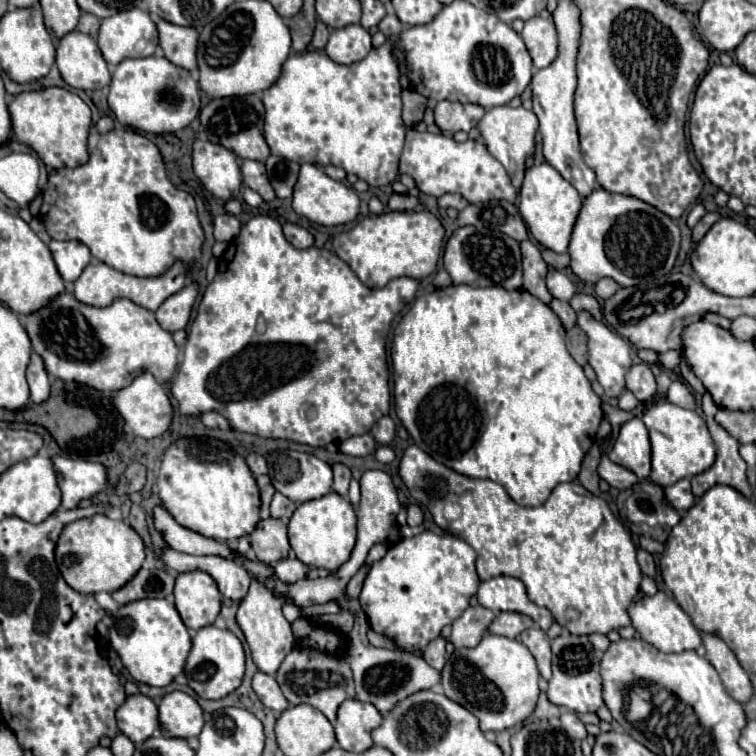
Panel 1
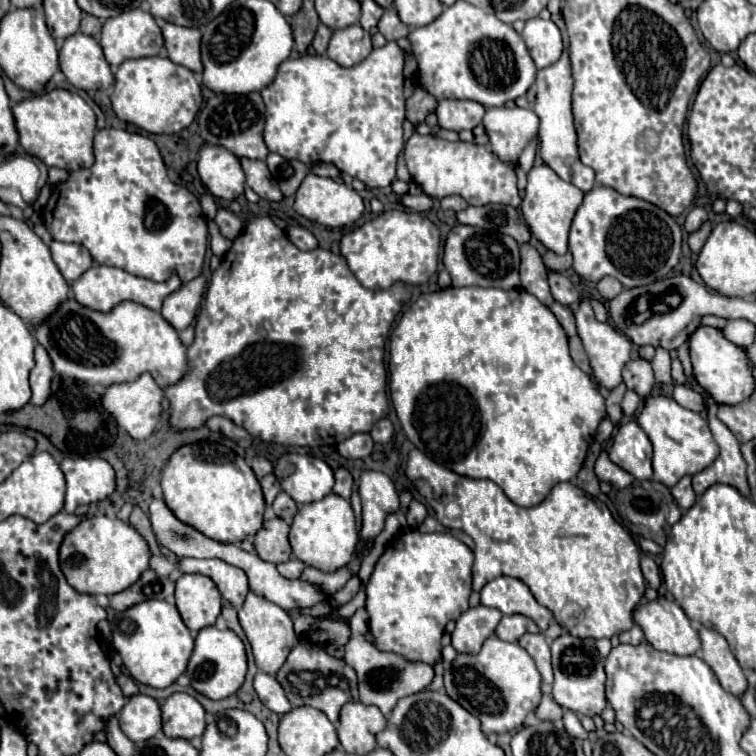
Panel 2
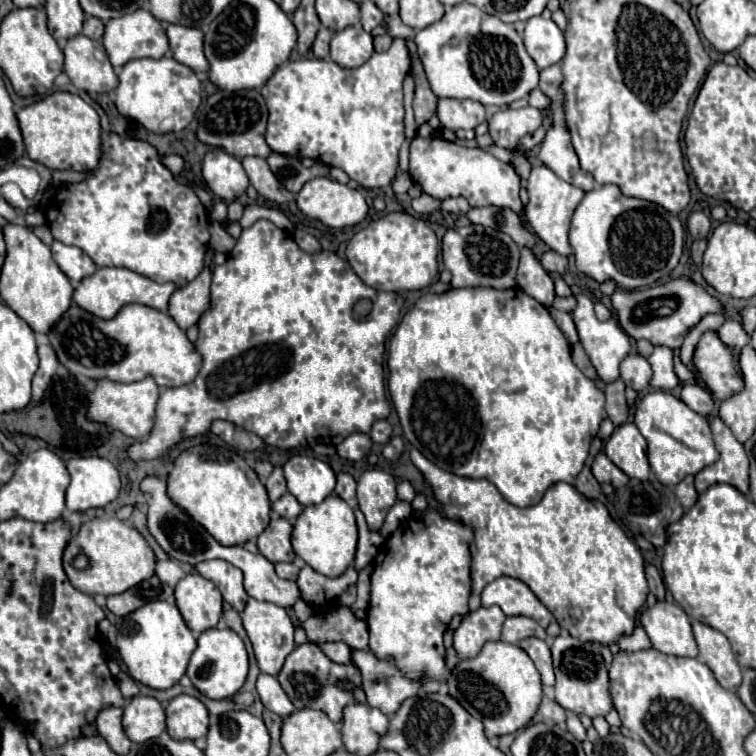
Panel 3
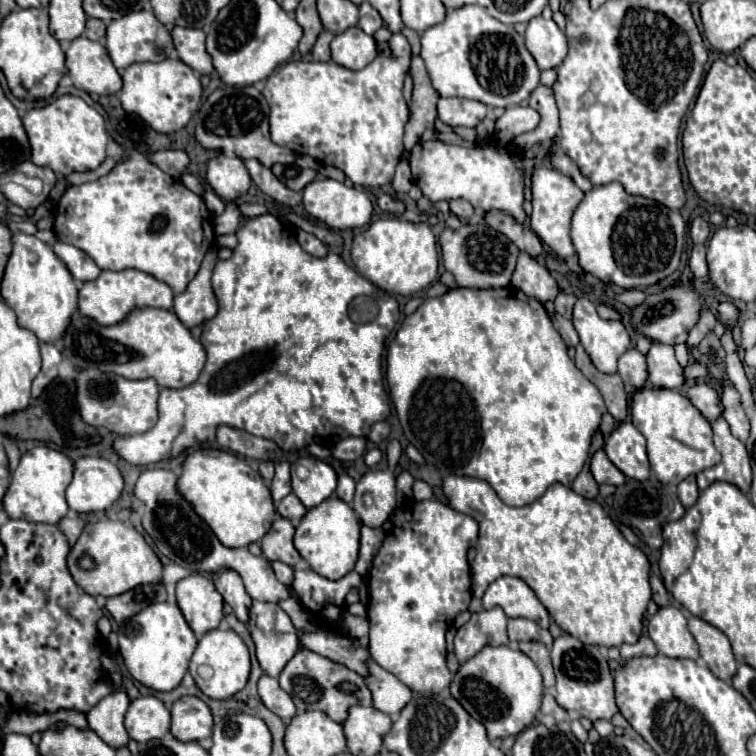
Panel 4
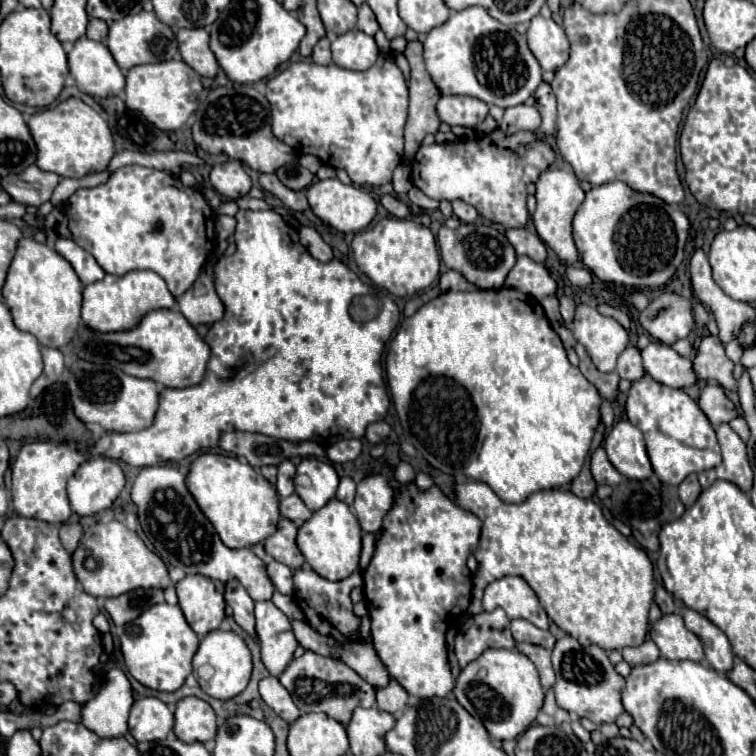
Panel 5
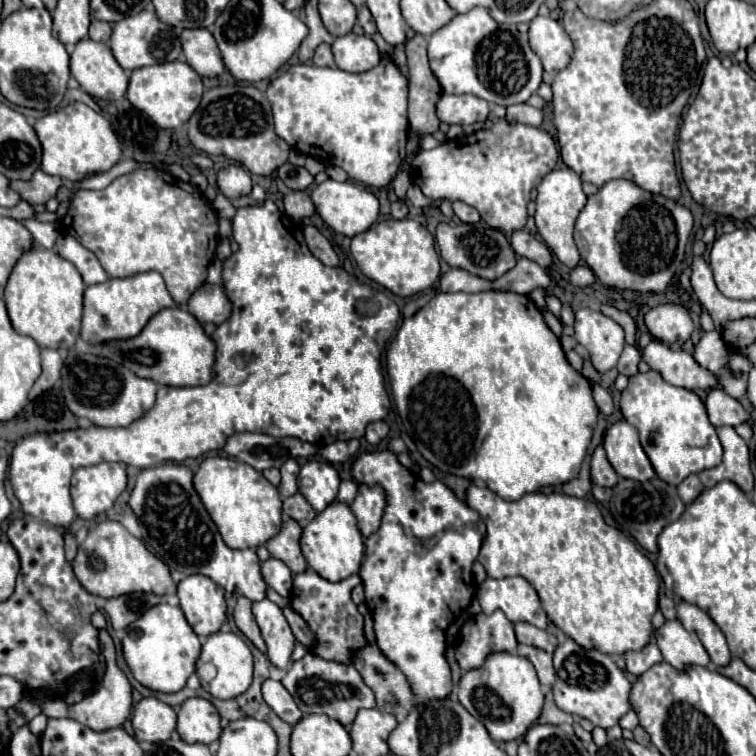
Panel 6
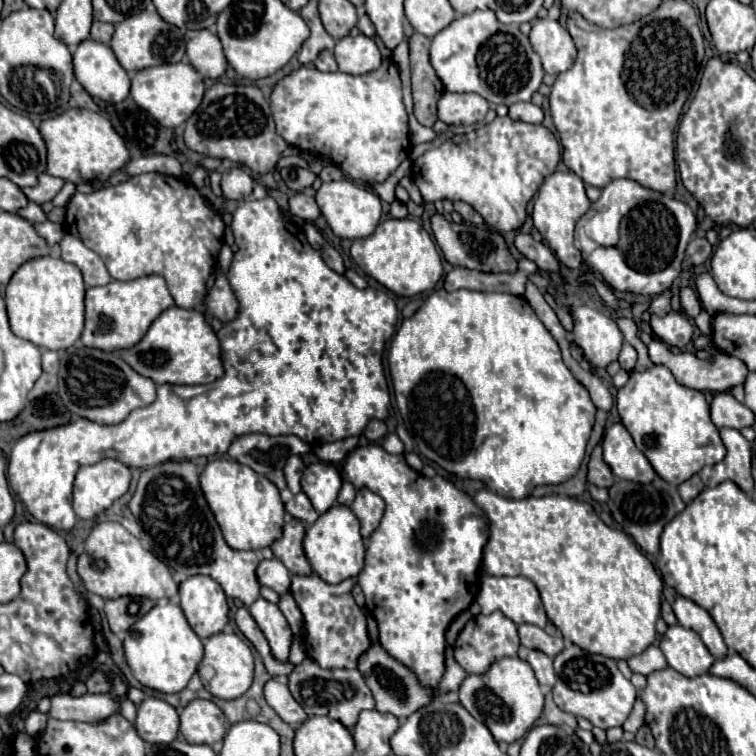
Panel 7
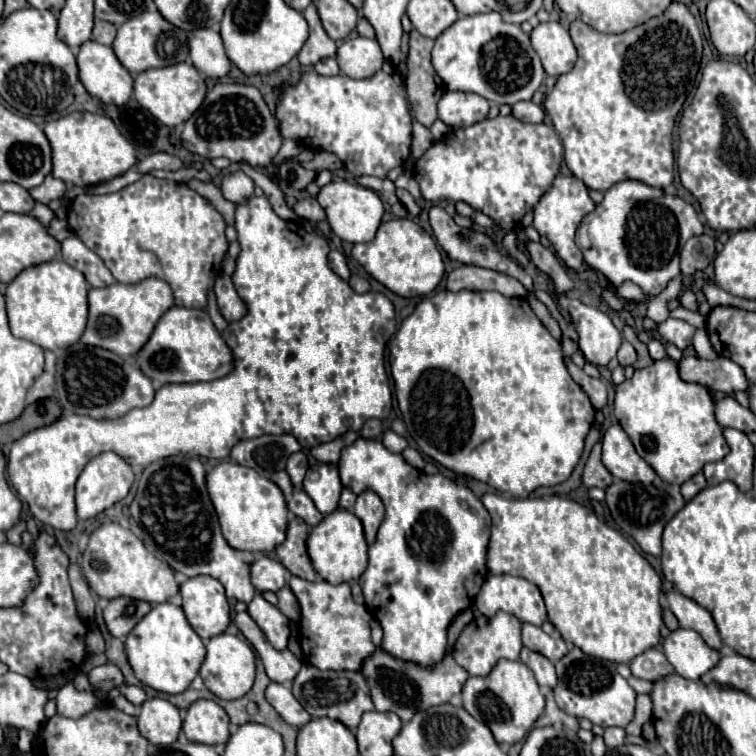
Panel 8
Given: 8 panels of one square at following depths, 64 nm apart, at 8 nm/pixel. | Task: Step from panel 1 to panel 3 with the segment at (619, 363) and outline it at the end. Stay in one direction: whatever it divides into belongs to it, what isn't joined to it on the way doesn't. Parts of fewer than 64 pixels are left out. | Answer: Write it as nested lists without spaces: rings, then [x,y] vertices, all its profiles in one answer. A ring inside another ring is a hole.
[[[580,294],[580,296],[576,296],[576,300],[578,300],[578,306],[576,306],[576,310],[572,312],[572,318],[574,318],[576,330],[578,330],[580,342],[582,342],[584,350],[586,350],[592,366],[596,368],[600,380],[604,380],[606,384],[610,384],[610,382],[614,382],[614,380],[620,378],[618,366],[620,366],[620,362],[622,362],[622,360],[628,356],[628,352],[630,352],[630,338],[628,338],[628,334],[624,334],[624,330],[620,328],[620,324],[618,324],[614,318],[610,318],[610,320],[606,320],[606,322],[600,322],[600,320],[594,316],[594,304],[592,304],[592,300],[590,300],[588,296],[582,296],[582,294]]]

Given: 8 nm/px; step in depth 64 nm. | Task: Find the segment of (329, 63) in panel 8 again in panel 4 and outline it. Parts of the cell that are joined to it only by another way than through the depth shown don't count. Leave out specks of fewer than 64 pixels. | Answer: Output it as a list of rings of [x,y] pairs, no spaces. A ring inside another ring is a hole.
[[[324,30],[318,36],[318,40],[312,48],[312,58],[314,60],[318,60],[318,62],[328,62],[330,60],[330,42],[332,42],[332,38],[334,38],[334,34],[328,32],[328,30]]]

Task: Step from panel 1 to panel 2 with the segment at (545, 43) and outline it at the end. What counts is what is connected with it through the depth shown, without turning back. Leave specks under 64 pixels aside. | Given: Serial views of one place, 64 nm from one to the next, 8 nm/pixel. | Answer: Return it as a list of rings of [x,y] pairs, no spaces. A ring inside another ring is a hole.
[[[542,18],[526,20],[522,38],[538,68],[546,68],[554,64],[564,48],[562,34],[552,20],[542,20]]]

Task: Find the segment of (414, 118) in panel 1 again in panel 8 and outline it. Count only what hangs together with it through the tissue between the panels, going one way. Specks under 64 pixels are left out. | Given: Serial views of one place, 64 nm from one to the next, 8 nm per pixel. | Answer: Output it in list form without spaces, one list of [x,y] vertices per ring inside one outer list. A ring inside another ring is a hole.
[[[410,32],[410,50],[408,50],[408,76],[406,92],[414,106],[414,116],[420,124],[432,126],[438,118],[436,104],[444,94],[444,82],[436,74],[430,62],[434,40],[424,38],[420,32]]]

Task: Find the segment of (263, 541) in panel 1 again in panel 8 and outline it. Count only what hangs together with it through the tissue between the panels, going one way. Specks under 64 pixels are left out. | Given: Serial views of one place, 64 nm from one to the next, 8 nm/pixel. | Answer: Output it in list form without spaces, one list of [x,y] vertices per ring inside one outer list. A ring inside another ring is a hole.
[[[290,516],[288,520],[288,530],[286,530],[286,540],[276,548],[276,554],[280,562],[294,574],[306,580],[316,580],[316,572],[312,568],[312,562],[306,552],[306,538],[308,538],[308,524],[302,518]]]

